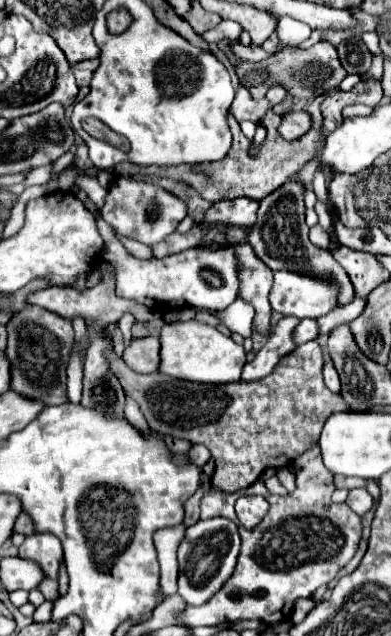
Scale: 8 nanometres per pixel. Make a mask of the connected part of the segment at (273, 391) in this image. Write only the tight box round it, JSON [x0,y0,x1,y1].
[105,340,349,494]

